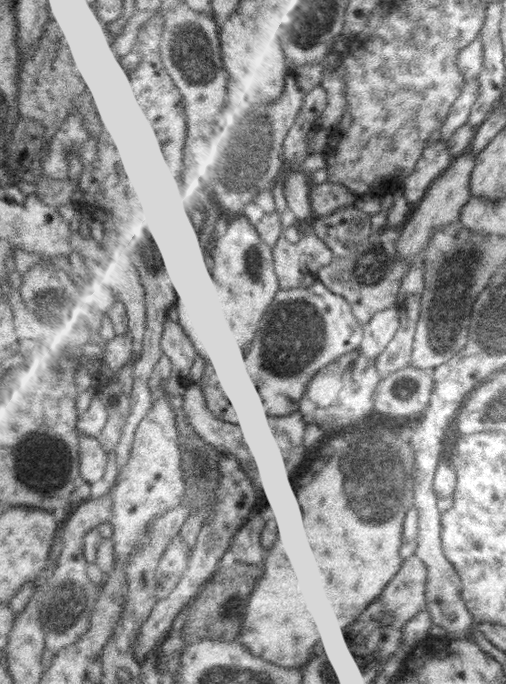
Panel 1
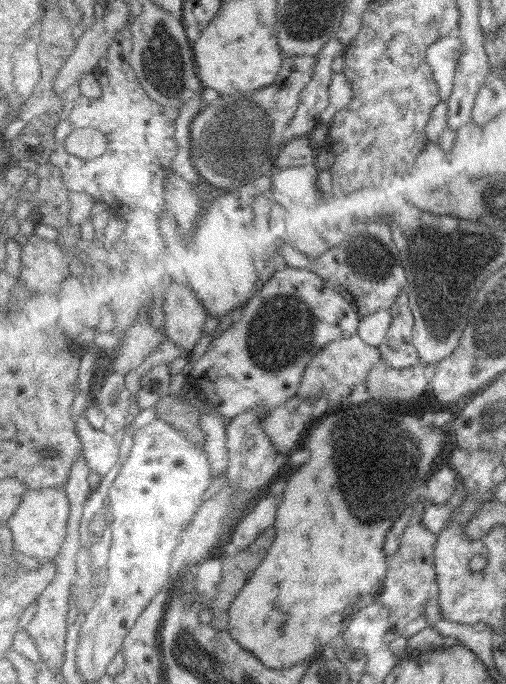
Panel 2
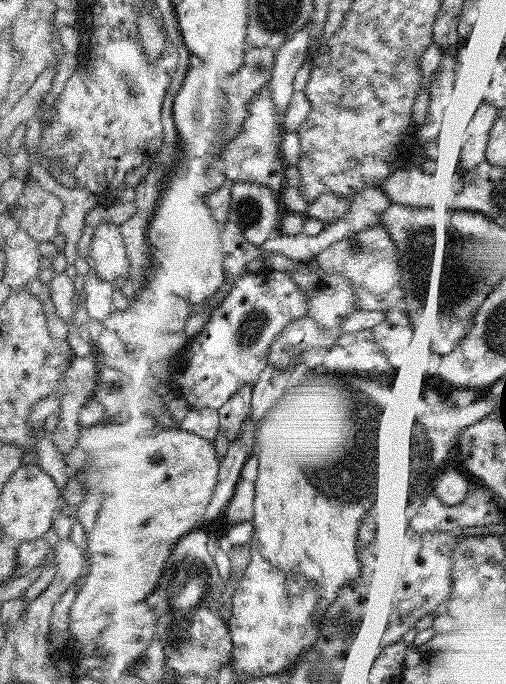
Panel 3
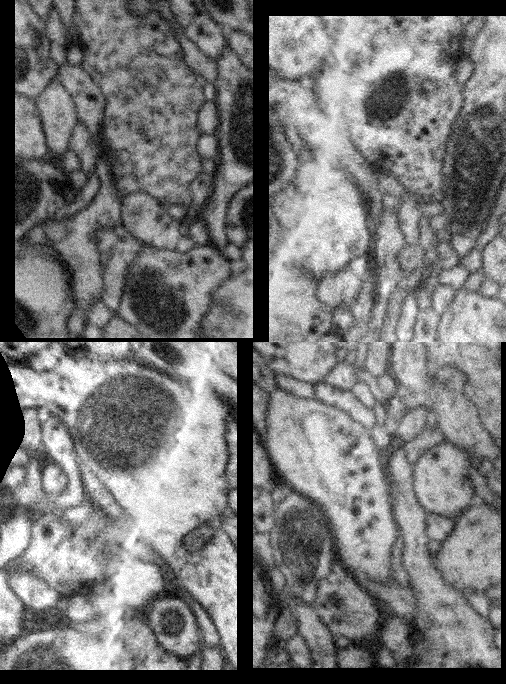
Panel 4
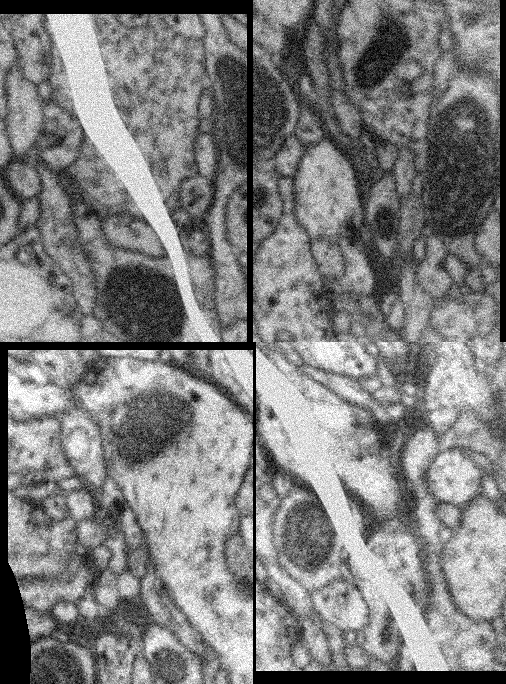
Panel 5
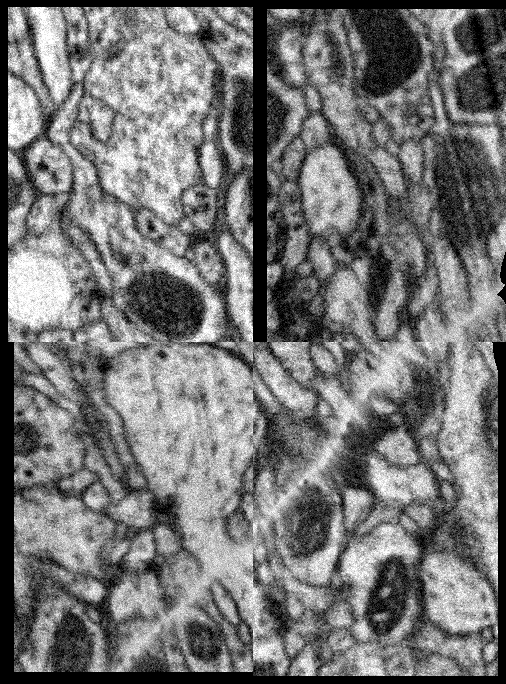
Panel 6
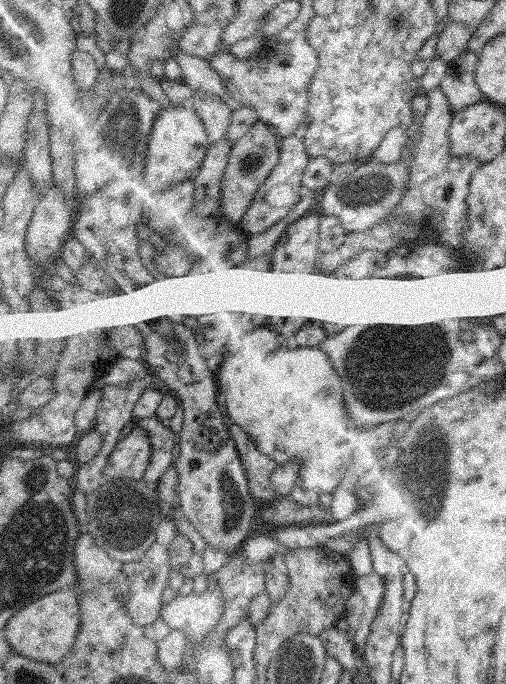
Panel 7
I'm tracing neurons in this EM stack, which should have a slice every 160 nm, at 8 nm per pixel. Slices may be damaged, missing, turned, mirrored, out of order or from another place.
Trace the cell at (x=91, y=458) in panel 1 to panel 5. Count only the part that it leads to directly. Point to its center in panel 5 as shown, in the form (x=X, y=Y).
(x=348, y=389)

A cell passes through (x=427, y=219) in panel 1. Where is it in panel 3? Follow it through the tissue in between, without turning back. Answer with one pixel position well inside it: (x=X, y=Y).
(x=472, y=144)

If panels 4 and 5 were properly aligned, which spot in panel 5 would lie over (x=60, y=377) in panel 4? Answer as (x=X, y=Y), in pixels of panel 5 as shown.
(x=79, y=395)

